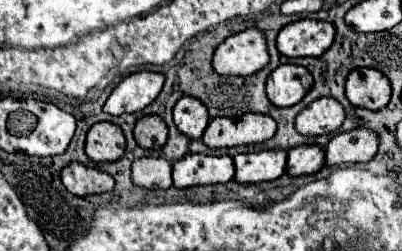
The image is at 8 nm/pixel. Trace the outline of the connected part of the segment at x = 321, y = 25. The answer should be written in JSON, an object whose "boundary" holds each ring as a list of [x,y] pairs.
{"boundary":[[[298,20],[284,26],[278,34],[278,50],[284,56],[320,56],[334,42],[336,28],[324,20]]]}

